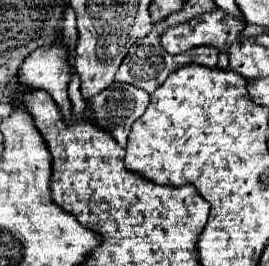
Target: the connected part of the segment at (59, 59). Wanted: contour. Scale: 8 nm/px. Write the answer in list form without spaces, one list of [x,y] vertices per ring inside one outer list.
[[[56,44],[28,54],[20,66],[16,82],[22,82],[22,86],[28,88],[32,86],[46,90],[60,106],[64,118],[72,118],[72,104],[66,92],[70,74],[72,70],[68,66],[68,50],[62,44]]]

